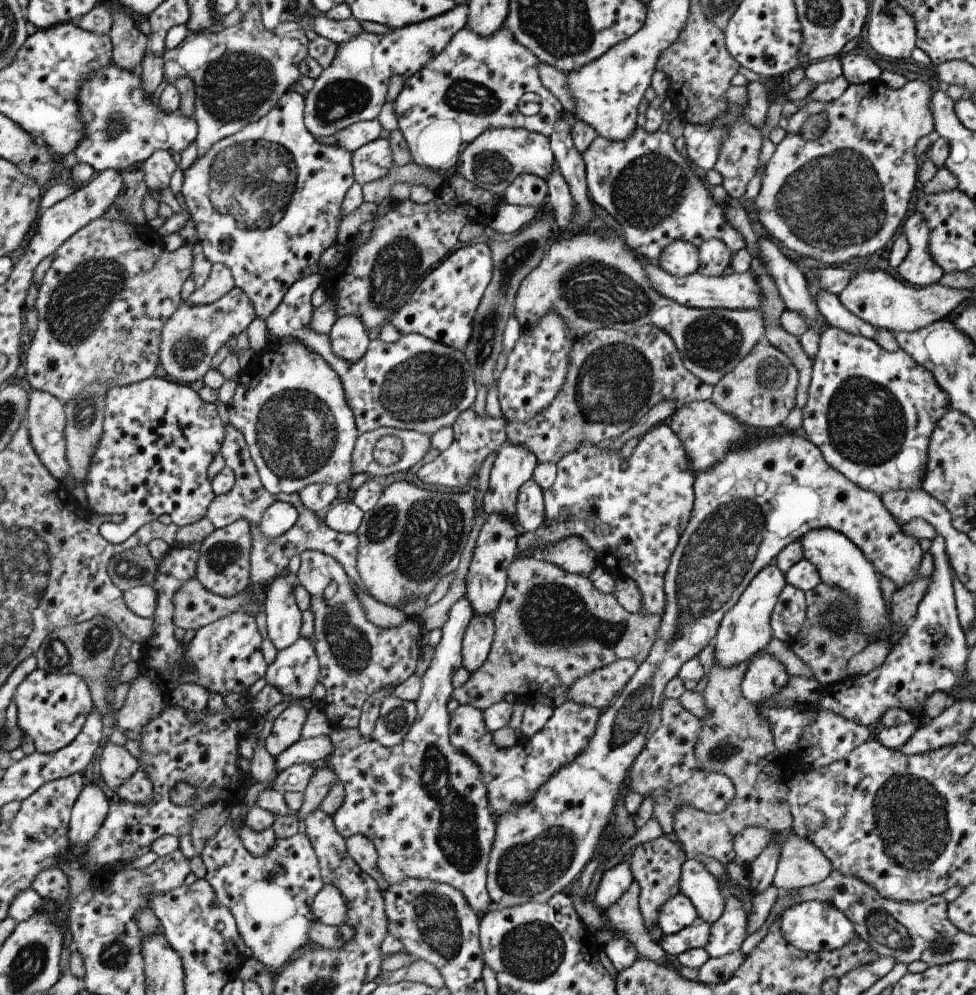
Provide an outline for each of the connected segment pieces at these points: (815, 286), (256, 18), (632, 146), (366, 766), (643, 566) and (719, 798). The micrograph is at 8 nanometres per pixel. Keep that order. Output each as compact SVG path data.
M811 268L807 272L809 276L804 276L805 286L807 286L807 292L815 304L815 298L817 298L817 291L829 292L829 294L838 294L847 286L851 273L849 270L843 270L843 268Z
M254 5L242 14L241 21L237 22L234 26L227 28L218 28L216 30L205 30L204 32L190 33L185 42L179 44L179 46L175 46L175 48L166 50L162 52L163 58L163 83L171 83L175 78L187 76L191 78L193 84L197 86L197 112L194 112L193 106L193 116L192 118L195 120L197 132L196 138L194 140L195 146L197 148L197 156L203 156L215 142L219 142L222 138L231 136L236 132L239 132L240 128L243 126L247 126L247 124L253 124L253 122L257 122L257 120L261 120L275 104L277 104L277 100L287 92L287 90L291 89L293 84L297 84L297 80L301 78L301 74L298 71L298 65L303 58L307 55L308 51L308 42L309 40L305 37L305 24L302 21L297 21L292 19L291 21L283 21L279 22L271 32L269 30L265 30L263 28L259 8L256 8Z
M663 118L661 126L651 134L645 132L644 127L636 126L635 132L626 141L607 140L598 136L589 144L587 150L580 155L584 162L587 192L591 202L601 206L617 221L624 233L625 244L657 268L659 268L661 250L675 240L688 242L697 249L705 240L715 238L723 242L731 254L741 248L745 250L741 234L727 224L721 208L713 202L711 195L715 192L707 192L704 187L701 171L675 150L675 138L667 134L668 124L669 122Z
M465 597L451 604L447 620L440 628L441 636L434 648L434 654L421 678L421 690L414 700L415 720L399 744L381 746L369 739L348 750L332 750L327 762L335 772L337 781L342 783L344 799L333 814L333 826L339 836L347 838L360 834L373 843L377 854L377 870L388 885L401 884L405 878L429 880L447 884L461 892L467 906L482 914L489 907L486 891L486 866L495 830L495 816L487 804L487 790L481 780L477 764L457 752L449 744L447 702L451 699L453 687L451 678L461 666L461 640L473 616L473 610Z
M667 422L650 428L638 439L633 454L625 460L619 458L619 452L607 450L607 447L581 443L577 450L565 454L557 462L555 480L543 491L543 522L533 532L520 531L516 554L545 550L567 536L577 536L595 552L596 566L603 566L610 574L635 582L641 593L641 614L660 615L664 608L664 570L689 520L694 501L693 483L694 475L685 450Z
M663 698L660 703L659 727L644 742L644 747L633 760L628 770L627 787L641 796L651 794L653 813L662 834L671 837L673 814L681 806L693 806L704 813L719 814L733 798L734 788L727 776L705 772L697 766L693 748L701 722L681 706L678 699Z

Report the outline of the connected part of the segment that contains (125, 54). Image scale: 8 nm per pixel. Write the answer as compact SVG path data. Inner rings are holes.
M116 1L109 5L112 25L107 36L111 43L111 60L119 70L138 71L146 52L147 36L138 29L139 24L125 13L127 8Z

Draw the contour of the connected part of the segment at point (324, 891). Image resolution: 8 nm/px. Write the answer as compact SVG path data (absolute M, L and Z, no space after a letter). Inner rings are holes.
M325 884L313 897L311 912L315 919L325 926L341 926L345 922L347 902L335 886Z

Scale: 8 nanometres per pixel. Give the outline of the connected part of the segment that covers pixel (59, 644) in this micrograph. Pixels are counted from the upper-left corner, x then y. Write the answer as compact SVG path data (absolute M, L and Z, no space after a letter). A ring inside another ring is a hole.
M93 616L87 621L69 624L53 629L34 652L36 668L48 673L77 675L88 686L92 706L101 714L108 712L108 704L104 699L105 678L113 664L113 656L121 642L119 629L103 616Z

